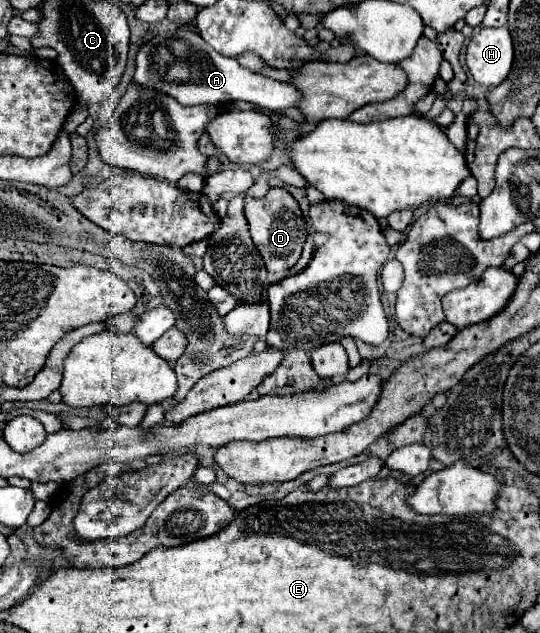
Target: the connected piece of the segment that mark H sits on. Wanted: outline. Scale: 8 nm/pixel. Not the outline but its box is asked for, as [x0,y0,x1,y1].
[466,27,514,87]

